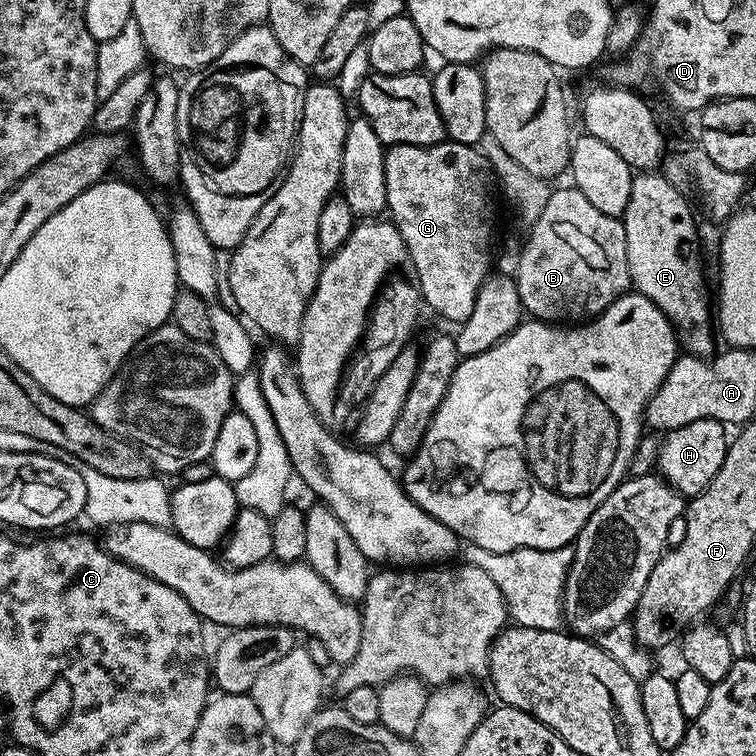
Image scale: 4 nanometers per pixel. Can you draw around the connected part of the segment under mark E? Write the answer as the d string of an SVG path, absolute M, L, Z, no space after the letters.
M640 170L632 177L630 202L626 202L622 219L632 288L650 298L650 302L662 310L664 317L676 329L679 347L687 355L711 357L717 351L714 308L708 305L708 288L704 285L704 272L699 262L684 253L684 244L696 236L696 220L692 217L687 198L660 170Z

